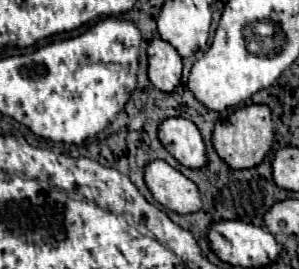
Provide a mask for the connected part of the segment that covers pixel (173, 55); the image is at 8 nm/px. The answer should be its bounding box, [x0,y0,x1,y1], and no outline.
[148,38,182,92]

